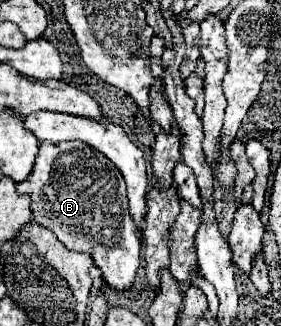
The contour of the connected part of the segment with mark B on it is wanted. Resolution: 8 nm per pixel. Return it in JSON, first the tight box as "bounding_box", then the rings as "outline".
{"bounding_box":[16,141,140,289],"outline":[[[44,141],[32,173],[16,189],[32,197],[36,223],[54,231],[68,249],[92,255],[108,285],[116,289],[132,287],[140,265],[140,235],[128,213],[124,177],[102,153],[82,141]]]}

